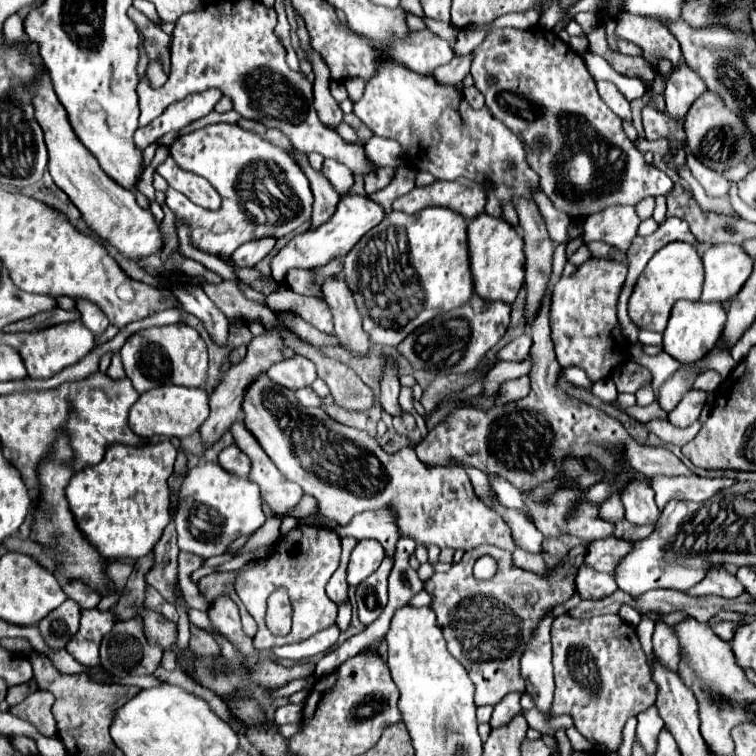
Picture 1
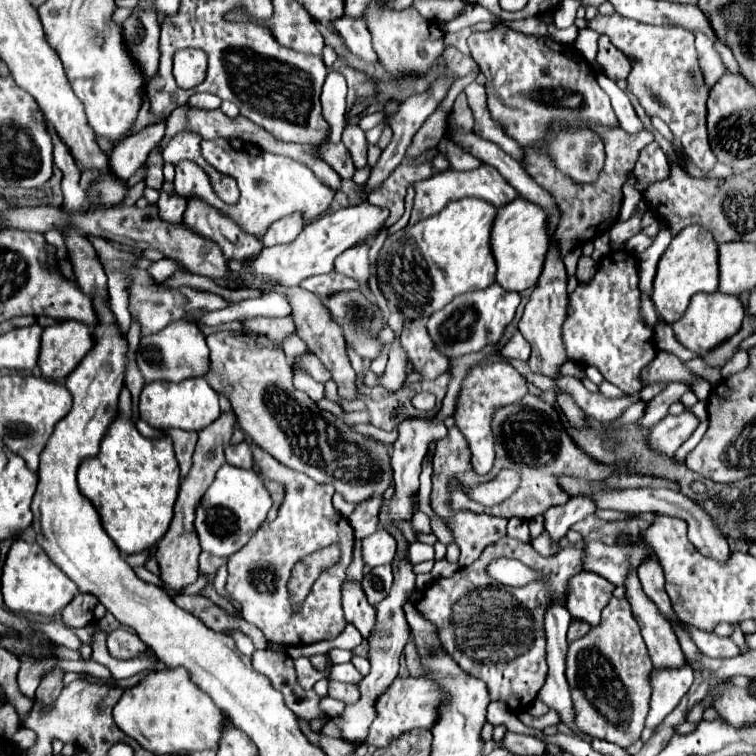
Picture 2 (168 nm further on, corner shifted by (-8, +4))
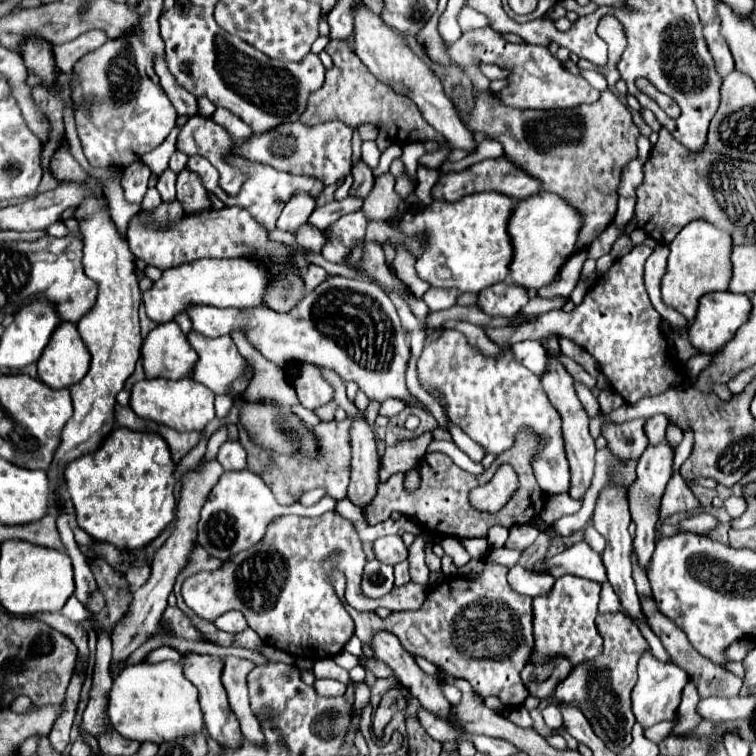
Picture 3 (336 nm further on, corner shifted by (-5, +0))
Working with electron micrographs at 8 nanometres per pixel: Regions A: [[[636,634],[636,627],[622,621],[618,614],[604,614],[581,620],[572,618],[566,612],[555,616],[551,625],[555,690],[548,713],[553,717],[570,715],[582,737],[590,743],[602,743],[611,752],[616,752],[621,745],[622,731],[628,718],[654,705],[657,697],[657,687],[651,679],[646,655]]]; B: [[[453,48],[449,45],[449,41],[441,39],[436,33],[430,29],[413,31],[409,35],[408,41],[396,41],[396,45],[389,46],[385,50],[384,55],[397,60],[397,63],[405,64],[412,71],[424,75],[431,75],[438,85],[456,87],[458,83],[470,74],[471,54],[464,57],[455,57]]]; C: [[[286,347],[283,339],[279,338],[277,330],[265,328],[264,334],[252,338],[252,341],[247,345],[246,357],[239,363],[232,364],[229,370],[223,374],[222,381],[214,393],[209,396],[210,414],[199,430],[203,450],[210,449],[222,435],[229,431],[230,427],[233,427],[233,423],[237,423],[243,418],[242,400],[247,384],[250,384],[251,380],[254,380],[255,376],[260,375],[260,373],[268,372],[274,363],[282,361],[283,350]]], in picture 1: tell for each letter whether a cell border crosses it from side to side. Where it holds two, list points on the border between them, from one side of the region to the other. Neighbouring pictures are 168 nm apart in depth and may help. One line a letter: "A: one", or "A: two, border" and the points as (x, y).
A: one
B: two, border (454, 55), (447, 63), (438, 66), (431, 75)
C: one

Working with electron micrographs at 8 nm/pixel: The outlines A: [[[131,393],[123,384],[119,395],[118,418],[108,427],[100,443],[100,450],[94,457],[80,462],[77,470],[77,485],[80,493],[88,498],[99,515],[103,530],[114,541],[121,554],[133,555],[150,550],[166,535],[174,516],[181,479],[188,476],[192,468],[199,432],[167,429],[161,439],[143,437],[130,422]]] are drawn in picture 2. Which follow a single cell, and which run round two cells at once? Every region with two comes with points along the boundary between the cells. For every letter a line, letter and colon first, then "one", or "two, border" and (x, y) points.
A: two, border (165, 436), (168, 435), (171, 438), (178, 466), (178, 478), (180, 480)

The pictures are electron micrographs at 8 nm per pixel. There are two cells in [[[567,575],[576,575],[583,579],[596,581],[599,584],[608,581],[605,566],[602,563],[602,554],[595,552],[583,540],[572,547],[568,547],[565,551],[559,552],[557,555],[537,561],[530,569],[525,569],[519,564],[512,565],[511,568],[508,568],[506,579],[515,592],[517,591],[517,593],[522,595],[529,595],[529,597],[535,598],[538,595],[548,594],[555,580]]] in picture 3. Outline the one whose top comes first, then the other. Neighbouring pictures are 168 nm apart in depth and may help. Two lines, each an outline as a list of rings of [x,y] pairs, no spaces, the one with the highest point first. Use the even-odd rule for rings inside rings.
[[[583,540],[557,555],[537,561],[530,570],[547,572],[556,580],[562,576],[576,575],[599,584],[608,581],[605,566],[602,563],[602,554],[595,552]]]
[[[519,564],[508,568],[506,579],[515,592],[532,598],[548,594],[556,580],[547,572],[534,572]]]

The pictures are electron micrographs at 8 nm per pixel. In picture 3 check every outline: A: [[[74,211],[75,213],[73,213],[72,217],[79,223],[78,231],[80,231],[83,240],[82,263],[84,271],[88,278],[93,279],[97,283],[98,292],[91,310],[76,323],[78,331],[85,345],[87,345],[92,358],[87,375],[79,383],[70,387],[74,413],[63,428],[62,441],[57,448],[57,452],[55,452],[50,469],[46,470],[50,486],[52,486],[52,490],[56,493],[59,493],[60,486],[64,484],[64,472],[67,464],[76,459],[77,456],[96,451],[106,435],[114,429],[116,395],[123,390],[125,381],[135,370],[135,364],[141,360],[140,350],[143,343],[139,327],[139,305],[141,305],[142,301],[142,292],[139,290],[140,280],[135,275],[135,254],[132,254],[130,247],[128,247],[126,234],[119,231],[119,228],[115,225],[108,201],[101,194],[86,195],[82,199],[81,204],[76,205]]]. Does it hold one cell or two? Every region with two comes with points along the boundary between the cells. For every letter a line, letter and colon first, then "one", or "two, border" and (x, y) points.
A: one

